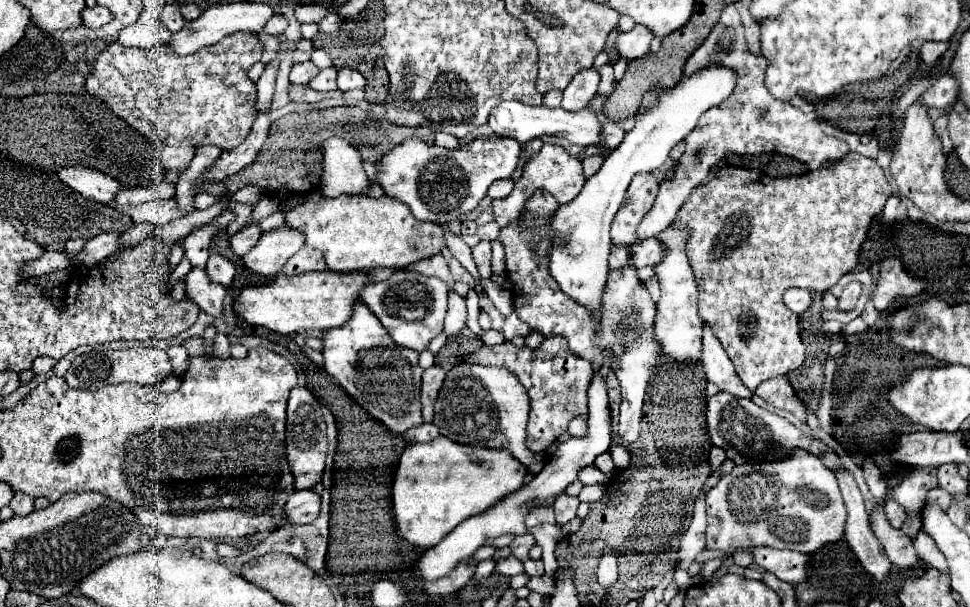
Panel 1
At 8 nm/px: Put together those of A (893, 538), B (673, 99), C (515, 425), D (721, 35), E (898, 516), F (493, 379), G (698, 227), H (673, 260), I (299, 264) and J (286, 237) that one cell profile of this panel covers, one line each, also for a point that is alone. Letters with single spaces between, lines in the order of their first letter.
A
B
C F
D
E
G
H
I
J

